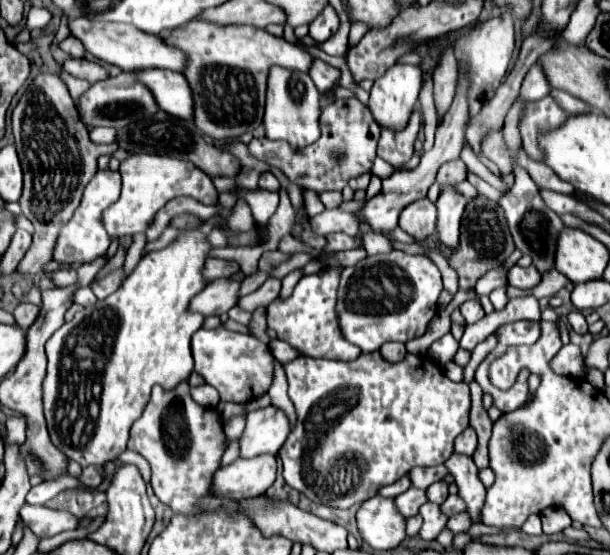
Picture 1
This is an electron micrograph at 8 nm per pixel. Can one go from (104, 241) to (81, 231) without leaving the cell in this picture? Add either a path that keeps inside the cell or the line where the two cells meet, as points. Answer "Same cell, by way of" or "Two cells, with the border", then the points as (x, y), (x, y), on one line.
Same cell, by way of (100, 247)

